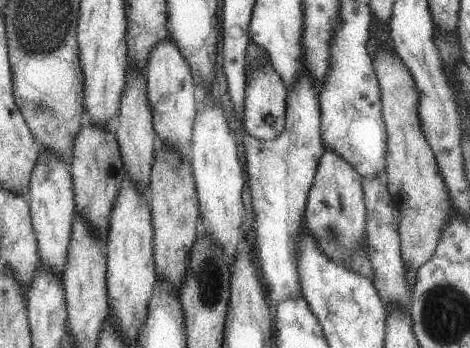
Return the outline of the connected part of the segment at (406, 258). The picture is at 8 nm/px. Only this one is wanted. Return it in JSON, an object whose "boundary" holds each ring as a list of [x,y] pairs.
{"boundary":[[[376,48],[371,65],[381,96],[381,119],[385,126],[386,154],[383,180],[398,211],[397,233],[403,267],[415,272],[432,258],[441,230],[450,213],[447,190],[434,153],[420,130],[418,93],[412,75],[394,50]]]}

